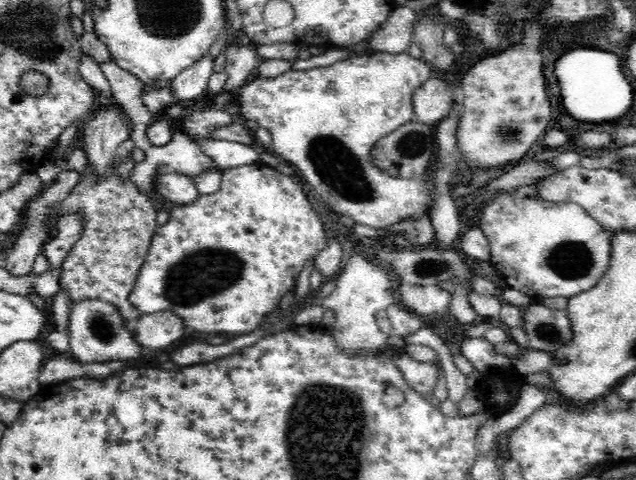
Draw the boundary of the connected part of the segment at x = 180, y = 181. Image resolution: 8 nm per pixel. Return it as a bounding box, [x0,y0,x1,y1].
[154,171,201,204]

